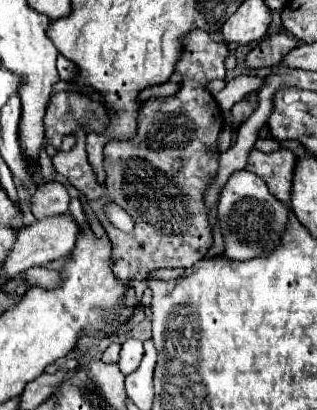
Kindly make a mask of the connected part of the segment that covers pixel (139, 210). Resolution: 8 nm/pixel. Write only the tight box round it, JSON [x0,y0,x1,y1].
[45,29,227,281]

